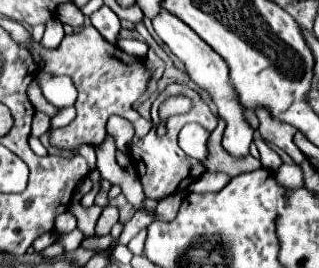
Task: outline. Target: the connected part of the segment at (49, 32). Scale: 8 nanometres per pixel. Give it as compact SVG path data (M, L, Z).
M53 17L45 25L41 44L45 48L57 48L64 36L63 24L56 17Z

